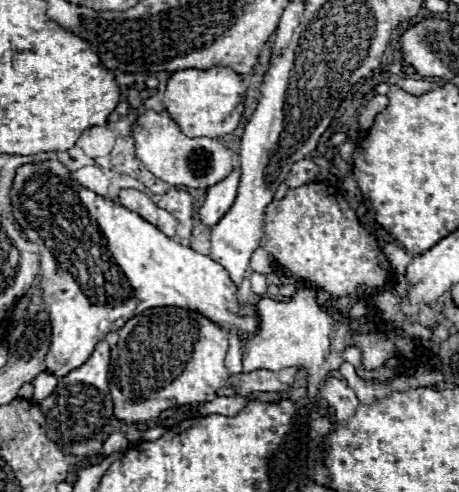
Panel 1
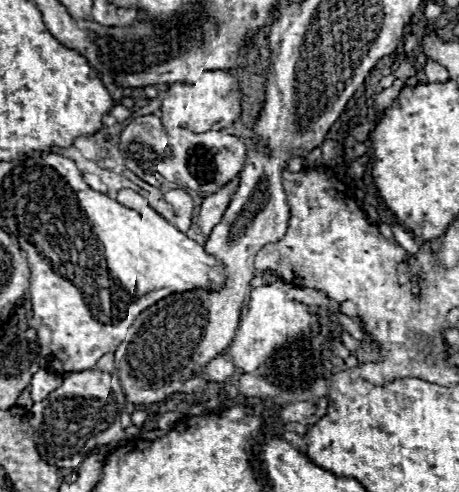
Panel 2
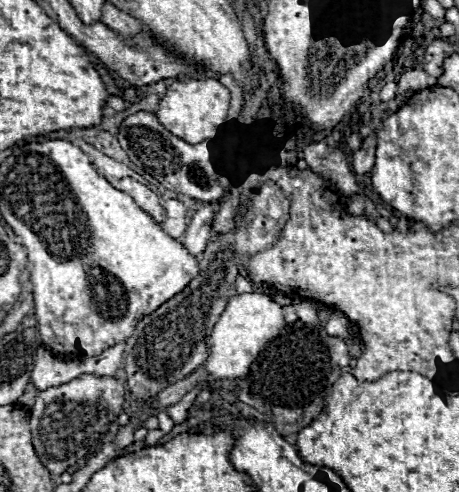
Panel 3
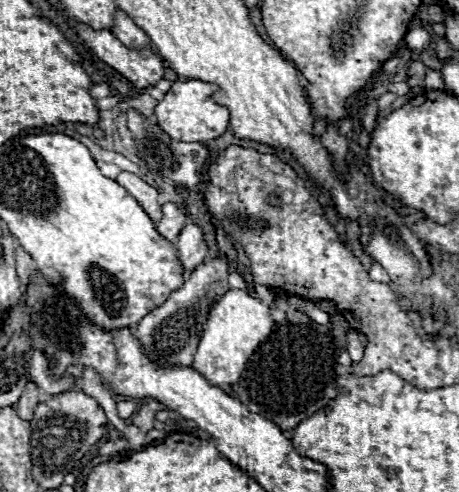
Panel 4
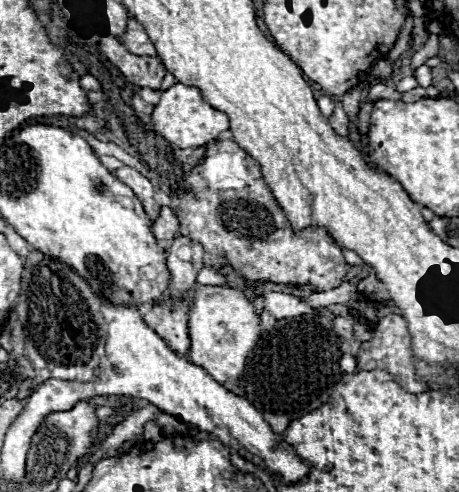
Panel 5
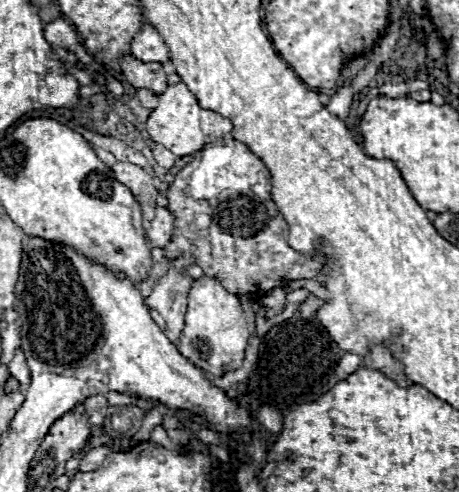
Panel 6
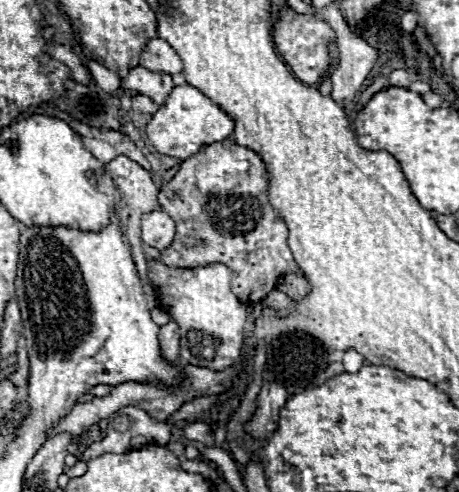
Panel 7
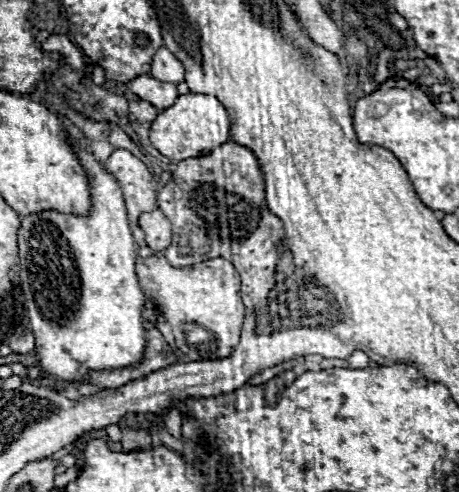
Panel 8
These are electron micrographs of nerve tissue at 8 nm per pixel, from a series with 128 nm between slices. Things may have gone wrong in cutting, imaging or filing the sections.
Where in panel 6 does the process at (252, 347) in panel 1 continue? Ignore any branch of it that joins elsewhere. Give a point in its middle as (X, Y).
(216, 336)

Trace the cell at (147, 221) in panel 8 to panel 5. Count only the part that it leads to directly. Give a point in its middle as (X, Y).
(167, 227)

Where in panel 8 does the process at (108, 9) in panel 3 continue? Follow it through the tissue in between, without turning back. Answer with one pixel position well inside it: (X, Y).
(166, 68)

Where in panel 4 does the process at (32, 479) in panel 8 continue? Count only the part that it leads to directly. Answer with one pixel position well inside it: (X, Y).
(66, 424)

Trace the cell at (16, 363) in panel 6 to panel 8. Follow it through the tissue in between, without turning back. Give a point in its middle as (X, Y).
(23, 342)

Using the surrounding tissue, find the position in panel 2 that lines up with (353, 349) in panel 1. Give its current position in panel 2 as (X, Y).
(356, 342)

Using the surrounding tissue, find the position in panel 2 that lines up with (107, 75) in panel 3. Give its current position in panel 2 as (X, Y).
(104, 82)

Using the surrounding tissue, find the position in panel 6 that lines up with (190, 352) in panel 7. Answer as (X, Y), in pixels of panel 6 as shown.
(190, 352)

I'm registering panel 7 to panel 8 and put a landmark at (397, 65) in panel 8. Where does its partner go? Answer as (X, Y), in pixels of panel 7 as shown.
(397, 65)

